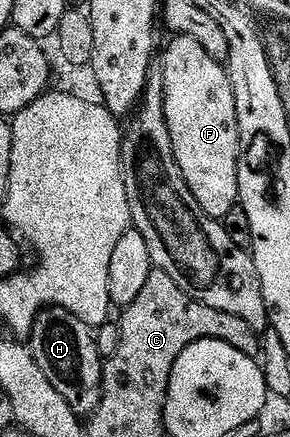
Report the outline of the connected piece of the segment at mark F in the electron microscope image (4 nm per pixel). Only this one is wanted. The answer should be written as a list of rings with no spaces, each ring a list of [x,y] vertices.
[[[184,35],[172,38],[173,42],[165,49],[165,118],[171,131],[171,143],[175,151],[175,159],[179,163],[179,171],[191,191],[195,195],[195,203],[203,207],[208,217],[224,219],[233,209],[238,208],[239,175],[237,165],[240,163],[240,131],[237,126],[237,108],[233,84],[226,66],[222,62],[211,59],[207,51],[203,51],[203,43],[195,43],[195,39]]]

